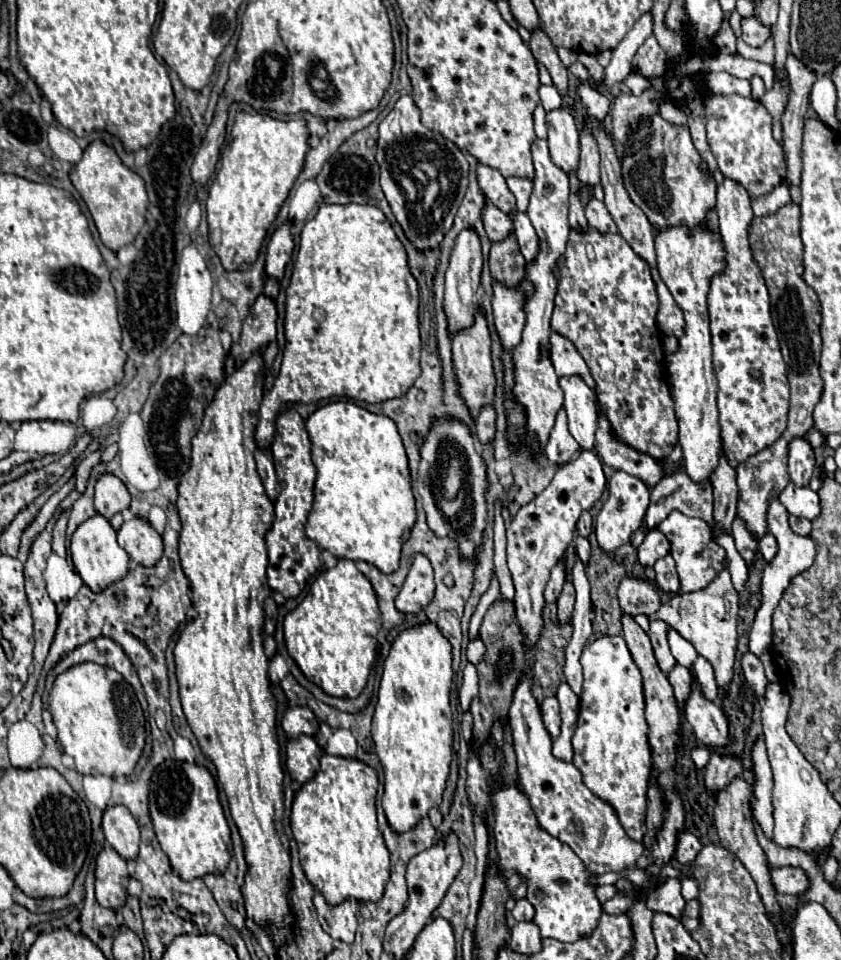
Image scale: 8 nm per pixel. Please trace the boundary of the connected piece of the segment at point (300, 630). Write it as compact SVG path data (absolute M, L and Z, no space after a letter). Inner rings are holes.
M339 560L335 568L323 570L311 584L305 600L285 616L285 644L305 678L329 696L357 698L367 684L377 652L379 608L371 582L351 560Z

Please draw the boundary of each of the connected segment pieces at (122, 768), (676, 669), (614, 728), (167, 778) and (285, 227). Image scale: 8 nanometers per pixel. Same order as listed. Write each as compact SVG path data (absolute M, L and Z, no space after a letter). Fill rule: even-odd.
M81 662L55 678L49 712L57 726L57 740L75 760L81 774L129 776L145 746L145 716L131 684L113 668Z
M675 664L669 672L669 682L673 686L673 692L675 692L675 698L677 698L677 706L683 710L683 704L689 696L689 684L691 684L691 676L689 676L689 670L681 664Z
M603 636L595 642L587 644L581 654L581 666L585 674L583 692L581 692L581 704L579 704L579 718L577 718L577 730L573 734L573 764L583 774L585 786L611 804L619 816L619 822L623 824L629 838L641 842L643 834L647 832L645 816L647 816L647 788L649 778L653 770L651 762L651 750L647 742L647 720L645 720L645 708L643 708L643 680L637 664L633 662L629 648L623 640L623 636Z
M167 758L159 764L149 784L149 810L161 850L169 856L173 870L183 880L223 872L231 858L231 830L219 802L213 774L195 762Z
M285 220L279 224L279 228L275 230L275 234L271 236L269 244L267 244L267 264L265 270L269 276L275 278L283 278L285 266L293 254L293 236L291 236L291 220Z

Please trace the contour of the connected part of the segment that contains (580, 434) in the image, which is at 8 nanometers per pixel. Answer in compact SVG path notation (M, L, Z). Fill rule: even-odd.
M563 376L559 378L559 386L563 388L563 408L569 416L569 430L573 438L585 450L595 448L595 432L597 432L597 402L593 390L579 380L579 376Z

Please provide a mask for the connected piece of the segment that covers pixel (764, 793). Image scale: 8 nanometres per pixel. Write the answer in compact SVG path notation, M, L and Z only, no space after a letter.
M759 738L751 750L751 772L753 772L753 796L751 796L751 812L753 818L763 828L763 834L773 840L773 804L771 804L771 790L773 790L773 774L767 760L765 740Z

